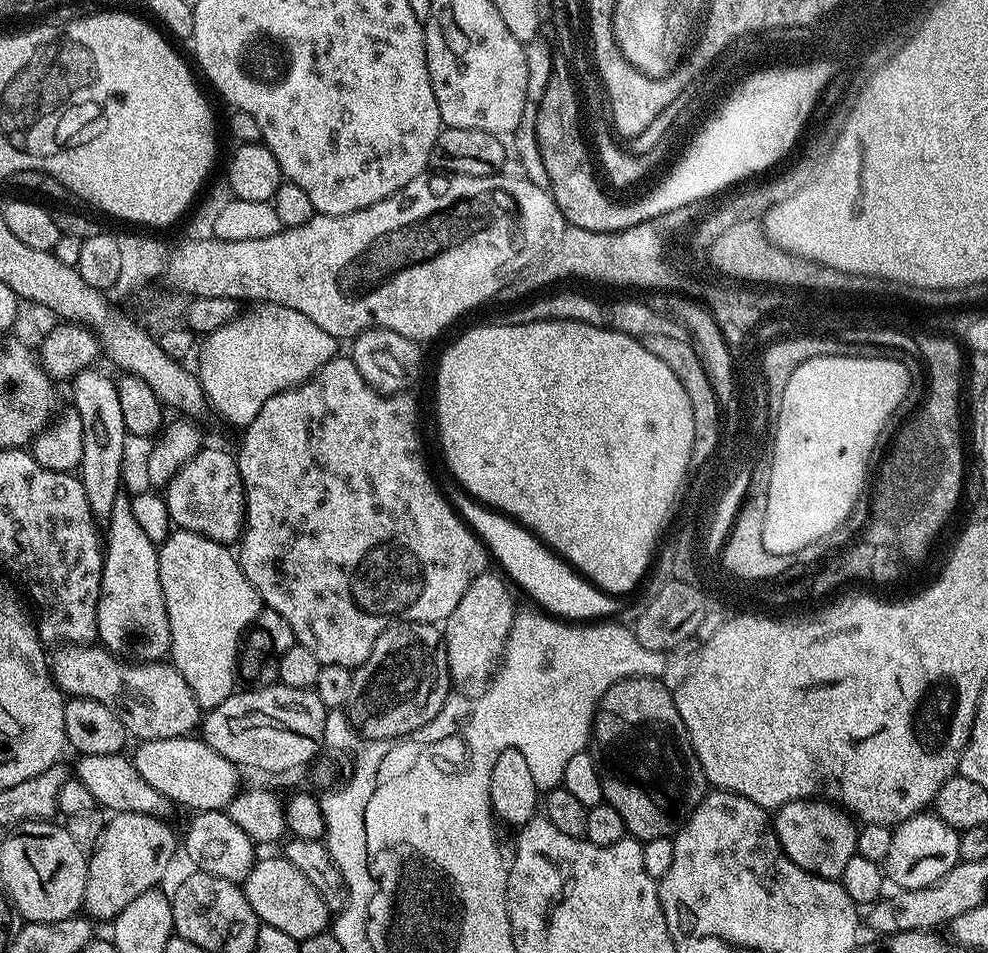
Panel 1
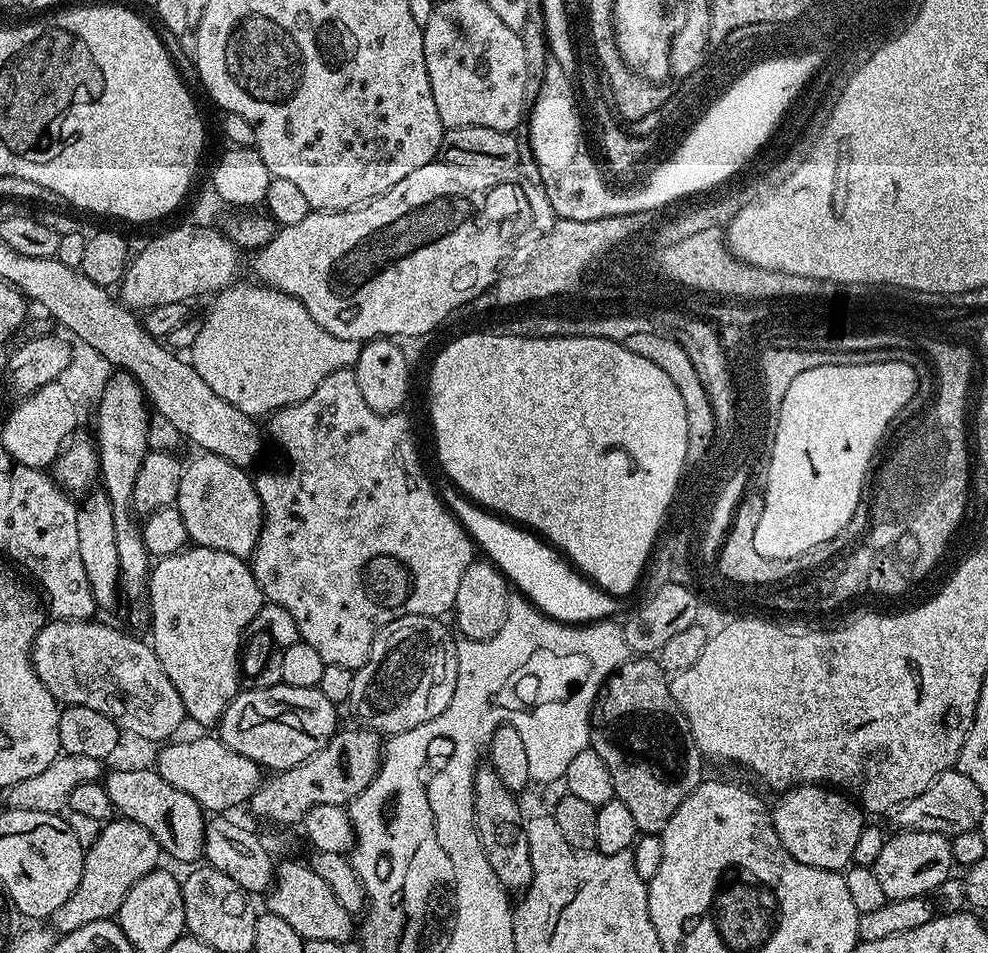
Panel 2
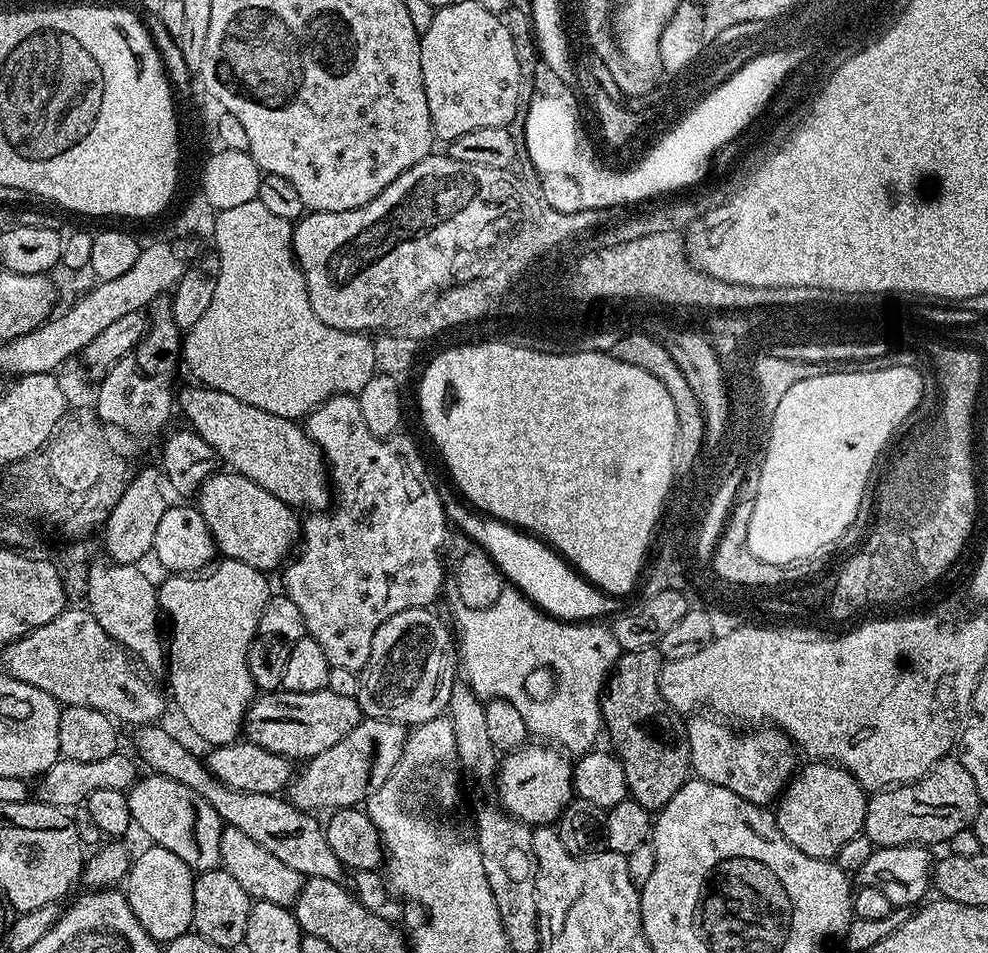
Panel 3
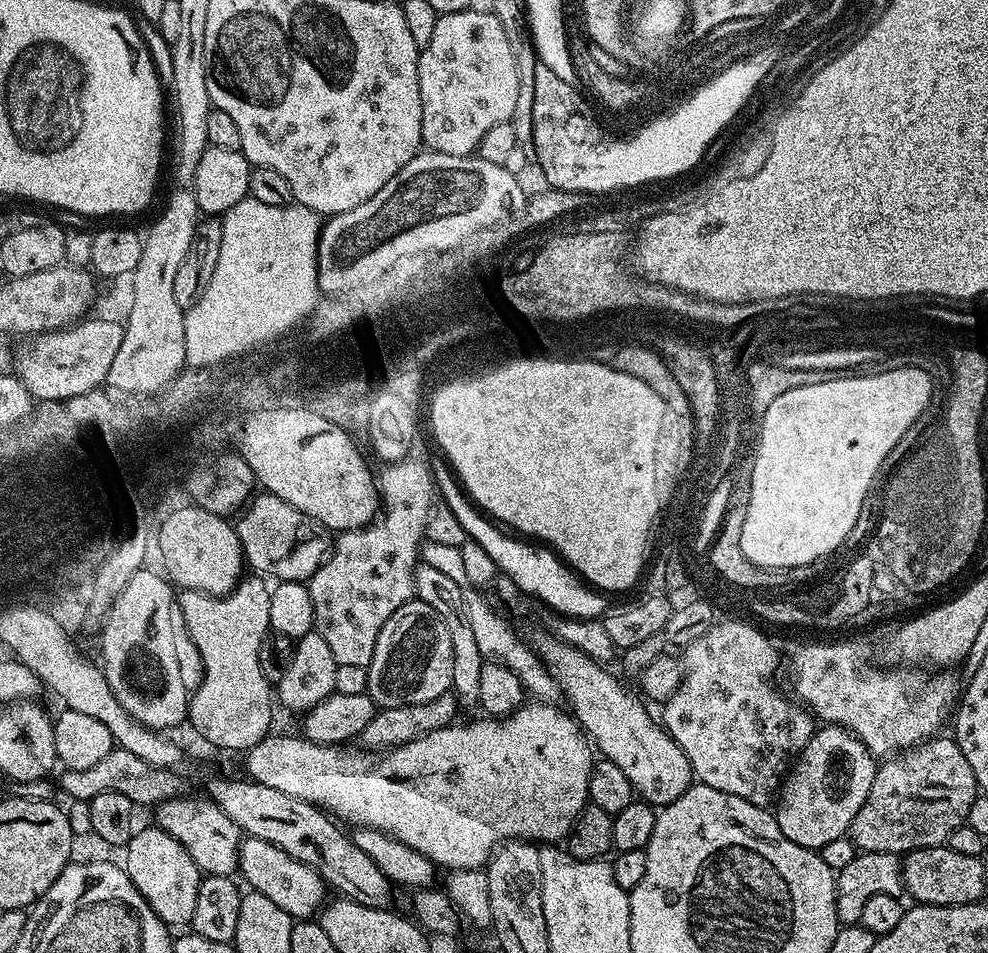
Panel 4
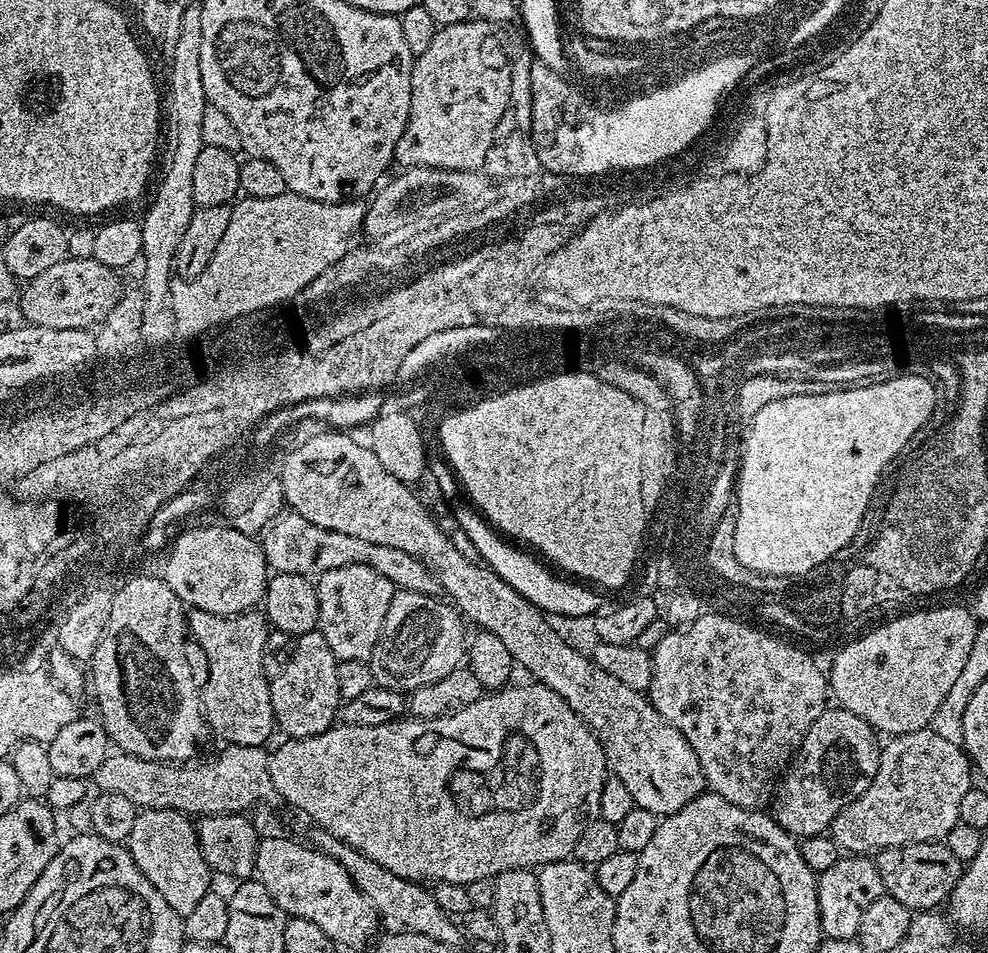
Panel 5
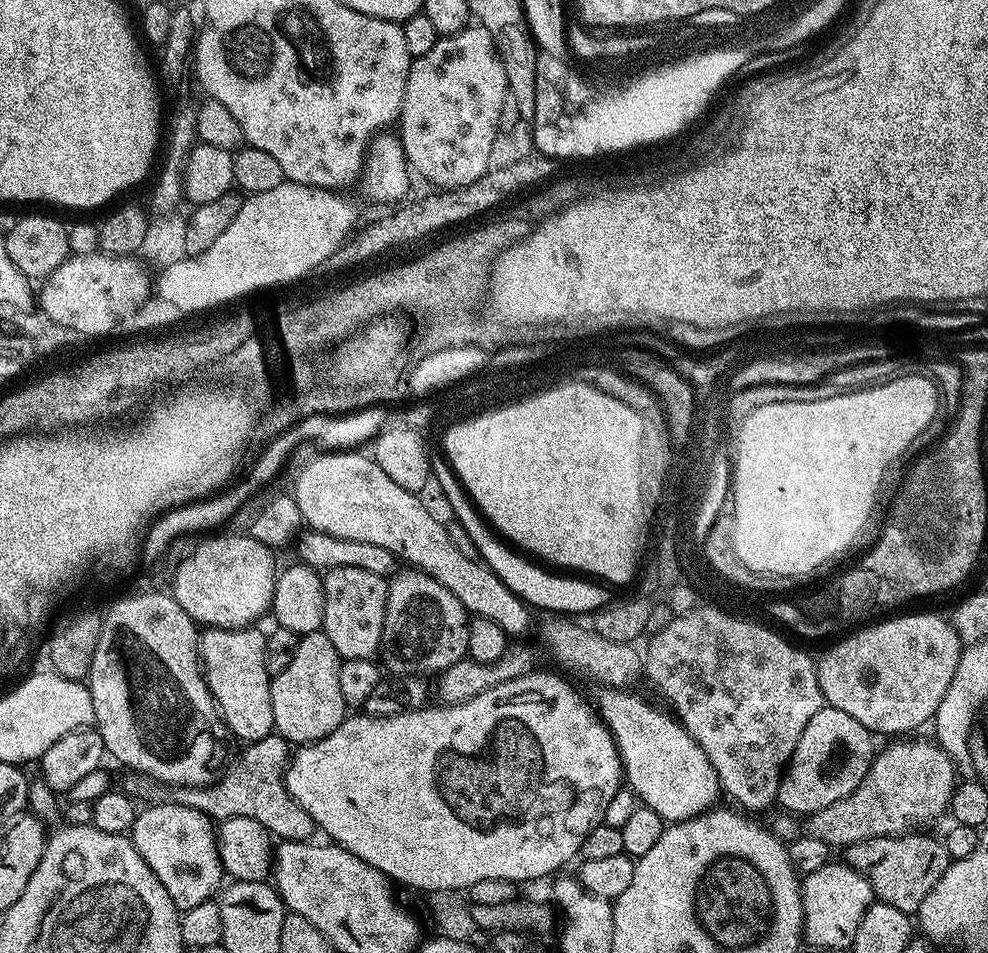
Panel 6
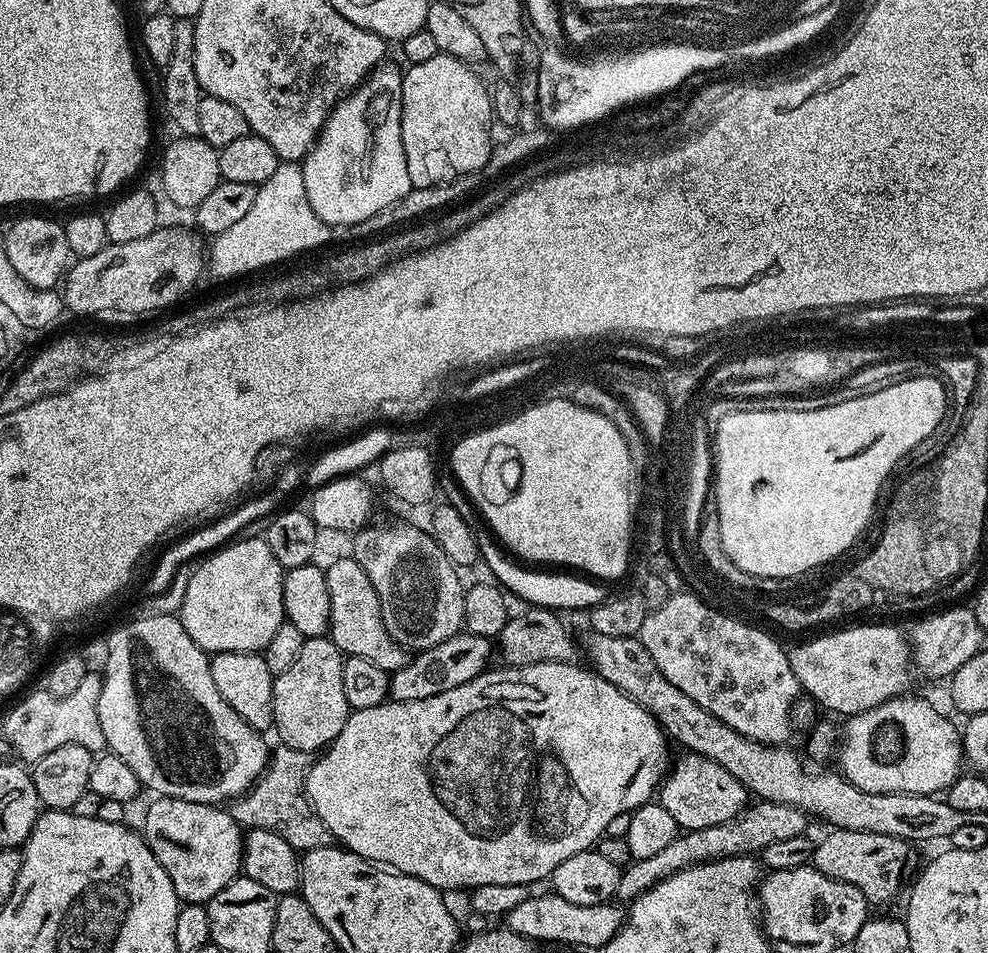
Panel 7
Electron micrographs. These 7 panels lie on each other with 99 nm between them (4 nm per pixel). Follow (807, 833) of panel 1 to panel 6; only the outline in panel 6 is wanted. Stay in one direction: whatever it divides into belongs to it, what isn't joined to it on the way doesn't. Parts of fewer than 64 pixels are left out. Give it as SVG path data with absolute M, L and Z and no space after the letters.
M820 708L818 714L806 722L806 730L802 730L802 738L798 738L798 746L794 746L794 754L780 779L775 803L790 812L811 814L830 806L830 802L846 798L864 781L873 762L872 740L873 733L862 726L862 722L850 718L850 714L837 708Z

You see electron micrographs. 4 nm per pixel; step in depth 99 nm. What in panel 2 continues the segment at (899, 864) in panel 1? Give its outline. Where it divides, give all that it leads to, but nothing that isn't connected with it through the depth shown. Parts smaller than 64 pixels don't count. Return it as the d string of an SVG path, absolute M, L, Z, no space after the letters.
M911 830L897 831L897 836L889 835L882 846L882 854L878 862L871 866L872 872L886 890L889 900L901 900L902 898L914 898L915 896L927 896L936 891L942 882L946 882L953 875L952 841L949 837L937 832L914 832Z

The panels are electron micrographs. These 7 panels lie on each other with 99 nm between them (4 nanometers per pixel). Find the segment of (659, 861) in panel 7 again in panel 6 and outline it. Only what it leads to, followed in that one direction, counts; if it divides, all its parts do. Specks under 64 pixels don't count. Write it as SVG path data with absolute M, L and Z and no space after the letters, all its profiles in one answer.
M916 740L909 748L892 748L881 756L879 753L864 775L864 781L851 794L838 802L830 802L830 806L805 819L808 821L802 828L803 835L822 838L829 846L847 846L866 838L903 833L911 820L928 820L943 808L945 811L958 773L940 745L928 740Z

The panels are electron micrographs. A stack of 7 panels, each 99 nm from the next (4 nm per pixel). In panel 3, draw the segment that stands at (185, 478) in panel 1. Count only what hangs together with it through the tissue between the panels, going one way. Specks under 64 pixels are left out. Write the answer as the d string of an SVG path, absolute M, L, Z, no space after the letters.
M231 470L220 471L205 475L198 493L200 513L216 542L219 555L246 562L246 566L254 566L265 574L271 573L271 568L279 569L297 547L302 531L301 517L296 517L299 515L292 505L270 494L270 490L262 490L262 486L250 478Z

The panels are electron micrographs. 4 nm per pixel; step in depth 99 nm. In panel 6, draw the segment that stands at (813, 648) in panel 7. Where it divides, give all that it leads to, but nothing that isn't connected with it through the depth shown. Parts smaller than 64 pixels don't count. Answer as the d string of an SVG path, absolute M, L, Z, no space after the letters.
M923 610L924 612L916 612L913 614L913 616L900 616L904 614L896 614L893 616L896 616L893 618L893 620L884 620L881 622L881 624L874 624L878 622L872 622L869 623L867 626L869 628L864 628L861 630L861 632L856 632L853 634L853 636L848 636L845 638L845 640L840 640L837 642L836 645L833 646L832 649L829 650L828 653L825 654L824 657L821 658L821 660L818 660L818 663L815 665L816 667L816 678L818 680L818 686L822 690L822 694L824 695L824 703L827 705L827 707L830 708L837 708L838 710L844 711L846 714L850 714L850 718L856 719L858 722L862 722L862 726L866 726L869 730L869 732L873 734L879 734L879 732L906 732L908 730L912 730L914 728L920 728L923 726L924 723L931 721L933 717L935 717L936 711L938 710L938 702L942 702L942 694L946 694L946 686L950 686L950 678L954 676L954 670L958 666L958 658L960 657L961 651L962 651L962 645L960 642L960 636L957 635L956 632L950 632L945 629L944 624L942 624L938 617L933 614L931 611Z

